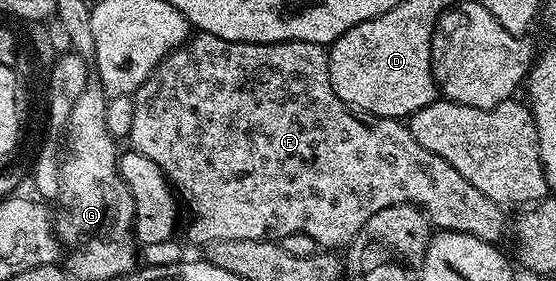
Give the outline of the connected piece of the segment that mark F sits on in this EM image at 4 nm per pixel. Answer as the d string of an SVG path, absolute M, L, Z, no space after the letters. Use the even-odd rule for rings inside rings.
M197 31L171 52L153 70L150 78L146 78L146 82L142 82L140 89L132 96L132 109L134 122L130 122L127 143L132 143L129 144L131 151L146 154L150 162L157 164L168 177L177 197L183 203L184 200L188 203L188 212L192 215L192 221L188 224L188 240L192 244L207 246L214 242L231 240L266 240L288 236L291 232L305 232L310 234L310 238L314 238L314 242L321 249L340 250L340 247L343 249L351 245L362 226L366 226L366 222L374 218L378 210L386 210L386 206L399 204L413 204L414 207L421 208L429 221L445 232L474 234L474 238L482 238L494 245L499 245L504 236L505 209L486 198L482 190L470 186L470 182L466 182L466 178L462 178L462 174L458 174L458 170L454 170L450 162L438 158L438 154L430 154L430 150L414 142L414 134L410 134L407 123L385 116L371 116L368 112L359 113L344 104L338 94L334 94L334 86L330 86L325 45L301 40L283 40L277 44L247 44L223 40L214 34Z

